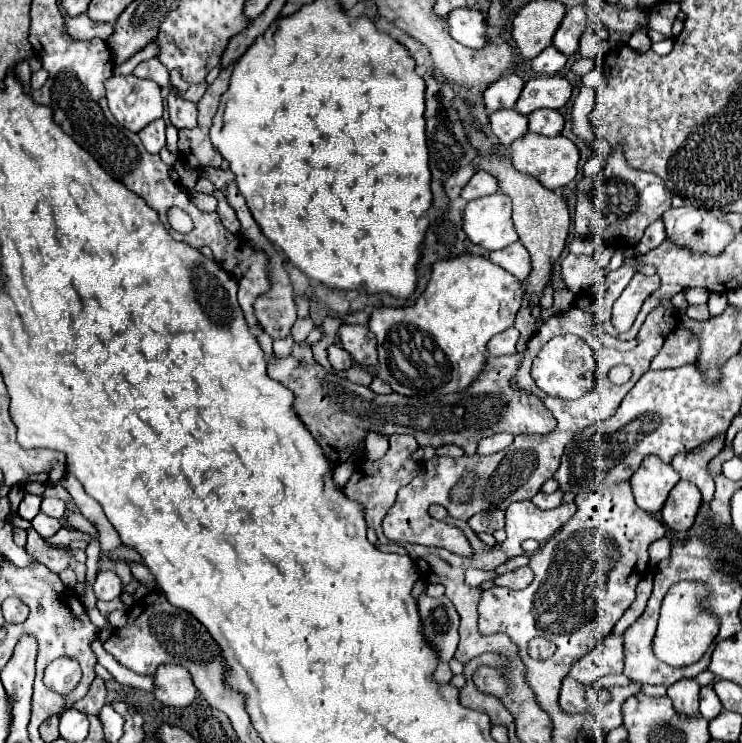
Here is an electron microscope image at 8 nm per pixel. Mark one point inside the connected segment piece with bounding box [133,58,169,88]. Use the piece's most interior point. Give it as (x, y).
(153, 69)

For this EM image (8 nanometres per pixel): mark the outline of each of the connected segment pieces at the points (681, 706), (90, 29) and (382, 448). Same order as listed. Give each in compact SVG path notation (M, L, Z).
M685 678L667 688L667 696L673 700L673 706L677 708L679 714L685 716L697 716L699 714L699 690L701 686L697 684L695 678Z
M87 14L81 16L65 16L67 20L67 32L77 38L77 40L91 40L91 38L101 38L101 40L109 40L109 36L113 34L113 24L103 24L103 22L93 22L89 20Z
M369 430L365 438L365 456L371 460L377 460L385 456L385 452L387 452L387 436Z

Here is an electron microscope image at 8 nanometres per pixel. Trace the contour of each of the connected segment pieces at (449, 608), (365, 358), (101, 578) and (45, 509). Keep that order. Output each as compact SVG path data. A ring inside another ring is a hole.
M427 594L419 596L419 612L423 622L423 632L429 644L437 648L441 662L449 662L457 650L459 642L459 614L449 598L431 598Z
M343 324L339 328L341 346L353 356L353 360L361 366L375 366L377 364L377 348L375 336L367 326L357 324Z
M99 572L95 580L95 594L99 600L113 600L121 594L121 578L115 572Z
M45 498L41 504L41 512L47 516L53 516L53 518L63 518L65 502L57 500L57 498Z

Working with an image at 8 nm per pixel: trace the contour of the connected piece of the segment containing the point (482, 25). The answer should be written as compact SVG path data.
M455 8L449 16L449 34L459 44L481 50L489 44L489 24L485 20L483 12L469 10L469 8Z

